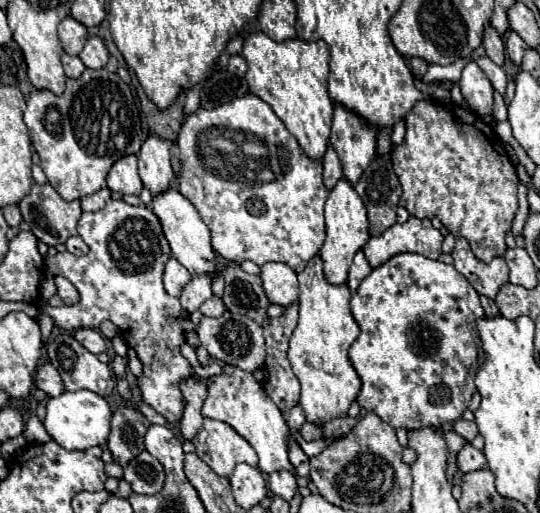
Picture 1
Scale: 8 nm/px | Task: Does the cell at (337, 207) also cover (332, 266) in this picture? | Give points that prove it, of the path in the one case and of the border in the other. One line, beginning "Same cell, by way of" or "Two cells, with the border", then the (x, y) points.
Same cell, by way of (342, 240), (338, 250)

